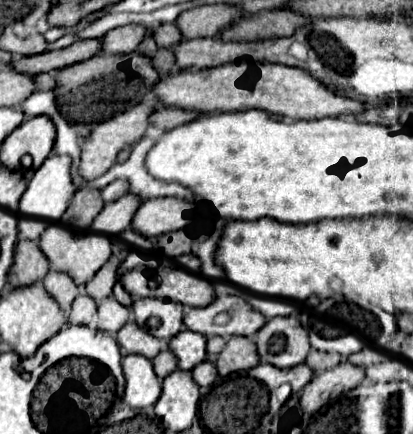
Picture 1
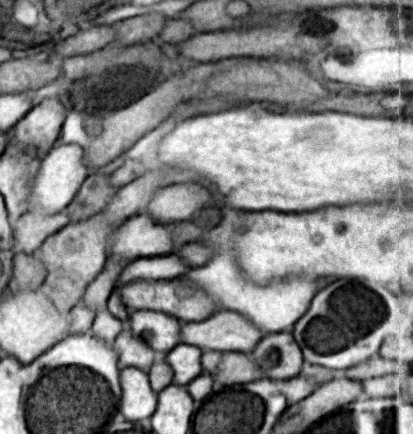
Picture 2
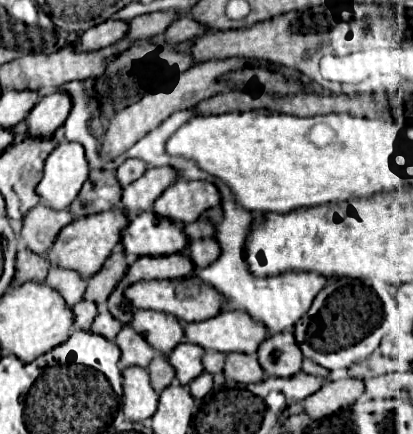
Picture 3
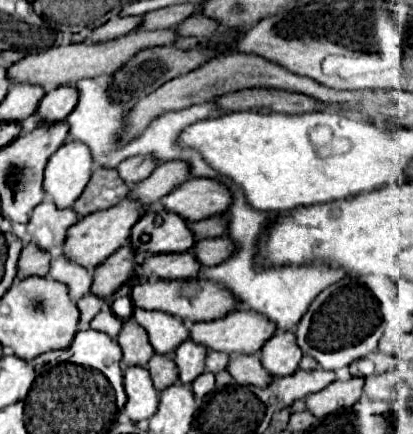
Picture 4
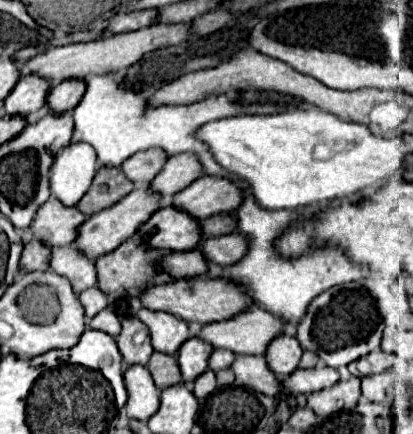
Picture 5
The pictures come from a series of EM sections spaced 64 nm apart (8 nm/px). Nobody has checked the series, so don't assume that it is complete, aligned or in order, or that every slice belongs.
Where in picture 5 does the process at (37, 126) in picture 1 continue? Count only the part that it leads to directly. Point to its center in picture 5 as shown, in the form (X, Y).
(66, 96)

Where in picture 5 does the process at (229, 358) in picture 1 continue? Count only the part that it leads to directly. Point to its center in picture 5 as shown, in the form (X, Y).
(251, 371)

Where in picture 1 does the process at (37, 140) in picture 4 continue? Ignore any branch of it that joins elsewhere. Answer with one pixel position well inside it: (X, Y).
(2, 194)

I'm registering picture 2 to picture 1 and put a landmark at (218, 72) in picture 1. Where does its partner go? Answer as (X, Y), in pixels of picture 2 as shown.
(221, 65)

